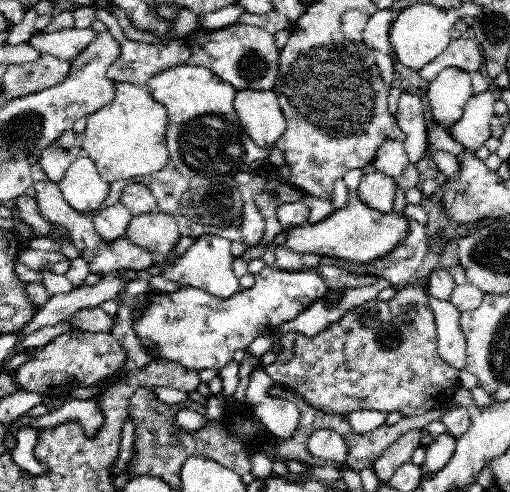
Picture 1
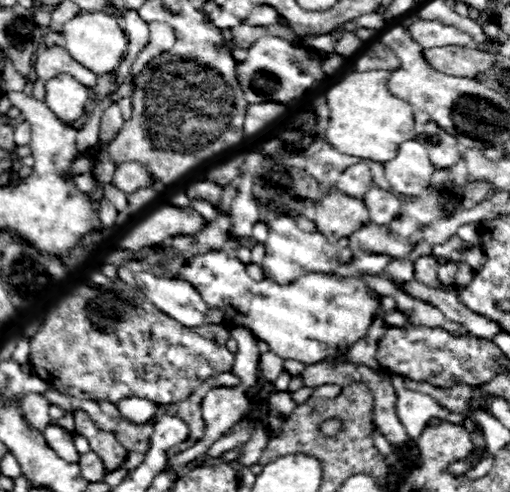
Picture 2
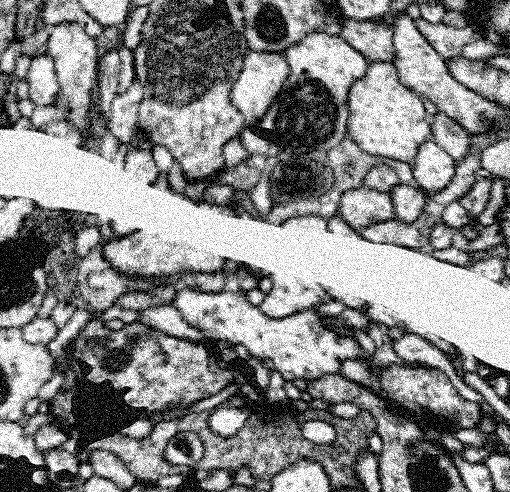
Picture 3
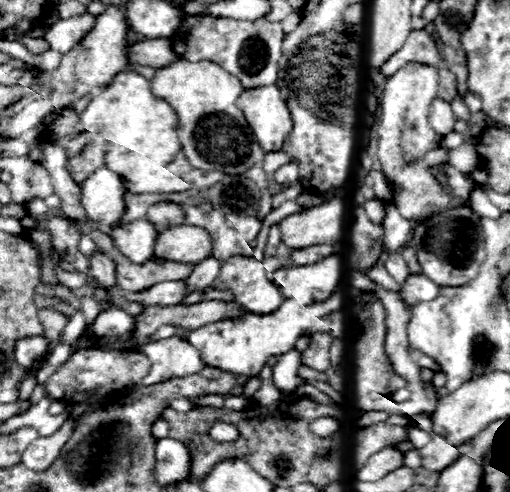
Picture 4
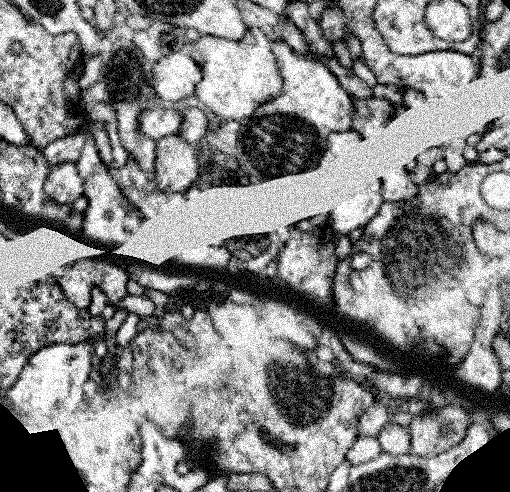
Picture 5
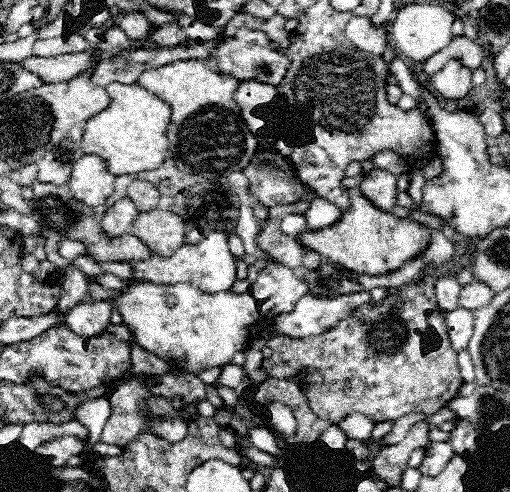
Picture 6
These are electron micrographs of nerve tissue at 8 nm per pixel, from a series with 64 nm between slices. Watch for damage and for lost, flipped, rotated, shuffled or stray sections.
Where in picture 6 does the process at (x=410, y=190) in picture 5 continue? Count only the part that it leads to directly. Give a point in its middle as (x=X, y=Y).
(x=248, y=56)

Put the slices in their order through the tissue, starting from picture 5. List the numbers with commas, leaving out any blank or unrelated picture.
5, 6, 2, 1, 3, 4

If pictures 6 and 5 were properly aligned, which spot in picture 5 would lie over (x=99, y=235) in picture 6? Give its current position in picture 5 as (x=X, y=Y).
(x=132, y=120)

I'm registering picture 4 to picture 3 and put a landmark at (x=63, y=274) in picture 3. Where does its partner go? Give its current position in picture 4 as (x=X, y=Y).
(x=399, y=232)

